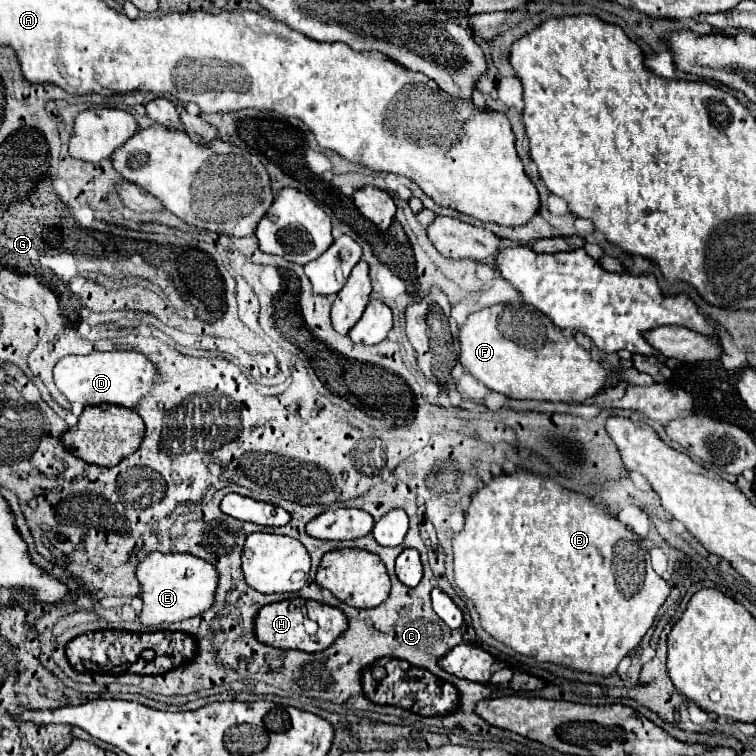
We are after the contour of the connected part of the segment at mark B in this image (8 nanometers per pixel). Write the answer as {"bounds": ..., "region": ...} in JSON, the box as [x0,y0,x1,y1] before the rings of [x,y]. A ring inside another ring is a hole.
{"bounds":[453,470,669,676],"region":[[[517,470],[513,474],[501,474],[491,478],[491,482],[477,490],[477,494],[471,500],[471,506],[465,514],[465,528],[463,532],[453,536],[453,554],[455,554],[455,582],[461,588],[461,592],[475,604],[475,610],[481,618],[481,628],[493,636],[495,640],[511,646],[515,652],[523,656],[531,656],[539,662],[551,662],[551,664],[561,664],[577,672],[587,672],[587,674],[597,674],[597,676],[611,676],[619,662],[629,656],[647,630],[653,626],[655,616],[663,602],[669,596],[669,586],[667,582],[657,576],[651,568],[649,552],[639,546],[639,536],[627,530],[619,520],[611,518],[605,508],[599,508],[591,498],[563,490],[555,480],[551,478],[541,478],[537,474]]]}

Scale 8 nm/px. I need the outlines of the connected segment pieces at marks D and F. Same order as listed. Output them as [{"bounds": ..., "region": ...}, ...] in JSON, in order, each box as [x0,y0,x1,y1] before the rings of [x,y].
[{"bounds":[53,350,157,408],"region":[[[113,350],[113,352],[95,352],[89,356],[65,356],[53,368],[55,386],[59,392],[71,402],[79,402],[81,406],[97,406],[97,404],[117,404],[125,408],[133,408],[135,402],[153,386],[157,378],[155,366],[147,360],[147,356],[139,352]]]},{"bounds":[459,302,623,404],"region":[[[525,302],[495,304],[471,314],[459,330],[459,342],[463,368],[487,388],[513,400],[577,404],[623,382],[619,372],[603,368],[601,360],[577,346],[573,332],[563,334],[543,312]]]}]

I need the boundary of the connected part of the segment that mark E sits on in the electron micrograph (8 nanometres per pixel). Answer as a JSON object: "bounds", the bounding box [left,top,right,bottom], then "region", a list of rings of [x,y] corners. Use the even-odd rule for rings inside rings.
{"bounds":[135,552,217,626],"region":[[[151,552],[147,554],[135,568],[137,582],[141,586],[139,598],[143,600],[143,608],[137,620],[145,626],[161,624],[161,622],[179,622],[201,614],[211,608],[215,586],[217,586],[217,570],[215,566],[201,562],[191,554],[179,552]]]}

